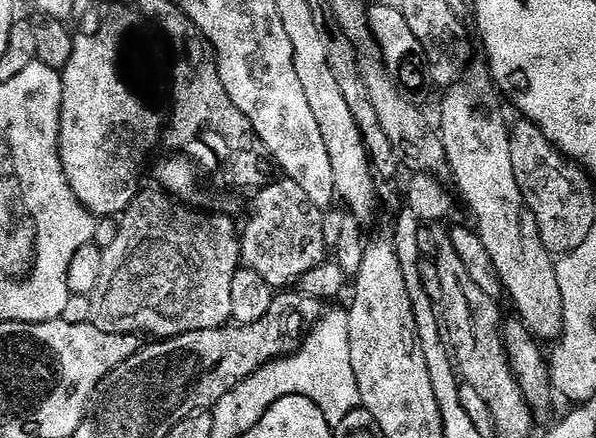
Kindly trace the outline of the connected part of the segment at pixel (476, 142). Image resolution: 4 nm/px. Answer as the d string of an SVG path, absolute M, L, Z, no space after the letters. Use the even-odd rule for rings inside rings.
M470 62L469 70L464 79L461 79L454 87L448 88L444 92L445 95L441 99L441 127L439 123L439 134L443 141L443 149L447 153L447 161L449 162L448 174L453 175L453 179L457 182L457 191L465 198L465 203L469 206L469 211L473 214L472 222L475 224L475 230L478 237L483 241L483 246L487 248L487 253L491 256L491 261L495 261L495 269L499 273L499 277L505 286L505 293L508 302L513 302L513 307L518 311L520 322L525 324L525 328L530 335L538 341L544 339L556 340L563 329L563 297L559 293L559 279L557 277L557 264L554 256L550 255L547 245L543 245L543 237L539 237L539 225L535 225L535 217L529 212L529 206L523 201L523 193L519 189L519 181L515 181L515 173L511 169L511 145L509 144L509 133L511 130L510 124L505 124L505 115L497 108L497 99L499 100L499 92L490 78L488 66L484 62Z

